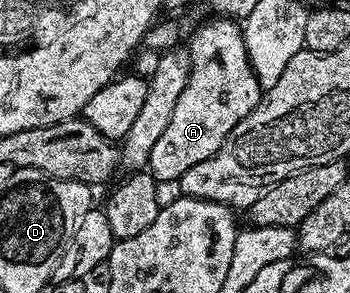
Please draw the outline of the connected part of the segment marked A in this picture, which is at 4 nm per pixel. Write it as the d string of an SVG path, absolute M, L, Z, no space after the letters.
M230 17L210 19L189 38L189 79L178 92L173 111L164 119L167 129L151 148L147 170L161 184L176 183L187 168L207 160L263 97L263 88L247 56L244 29Z

